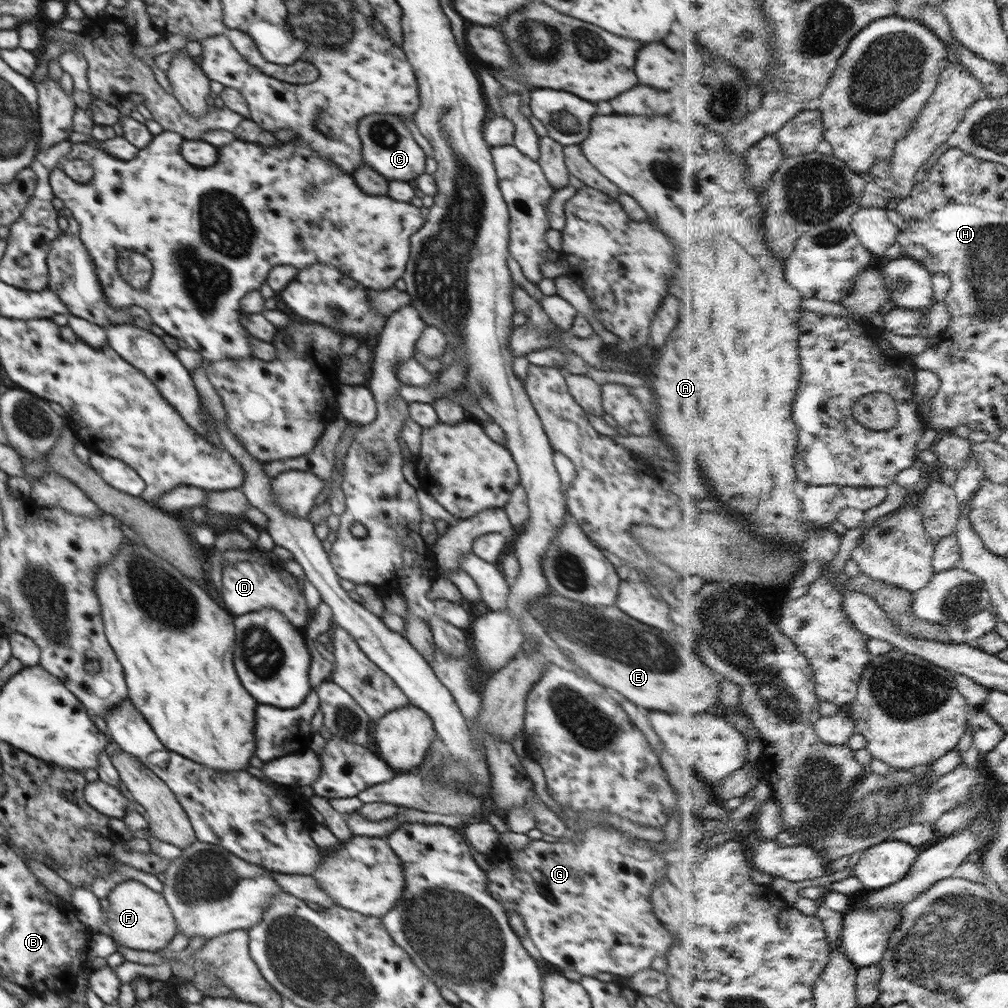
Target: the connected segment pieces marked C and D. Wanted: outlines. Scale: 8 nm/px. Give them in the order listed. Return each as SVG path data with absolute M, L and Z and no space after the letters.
M374 113L365 116L357 124L357 131L361 140L363 162L387 180L408 182L424 173L424 149L414 140L405 121L397 113Z
M239 561L237 563L226 565L226 567L220 571L224 606L226 606L225 608L234 616L253 613L262 609L276 609L279 610L294 626L304 629L304 627L308 624L313 611L308 609L302 590L299 590L297 586L288 586L285 582L283 582L279 572L276 570L278 565L280 565L280 563L275 561L266 563L266 565L260 562L250 561Z

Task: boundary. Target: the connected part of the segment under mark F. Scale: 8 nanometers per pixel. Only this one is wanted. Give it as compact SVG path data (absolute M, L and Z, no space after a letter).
M136 880L122 882L107 894L108 912L105 929L119 946L154 952L164 949L177 933L174 915L162 893L155 892Z

